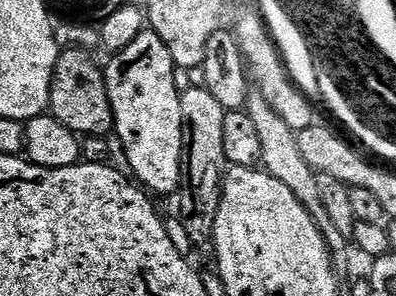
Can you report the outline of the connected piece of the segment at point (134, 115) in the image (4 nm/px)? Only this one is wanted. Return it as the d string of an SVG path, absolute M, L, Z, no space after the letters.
M145 28L137 40L129 44L129 48L118 51L112 58L115 59L111 63L106 63L105 73L109 102L115 117L114 137L119 137L123 154L131 165L130 173L137 179L138 185L155 196L171 194L178 186L180 189L185 178L185 127L181 116L180 92L174 79L176 64L173 56L165 46L165 40L157 36L154 30Z

